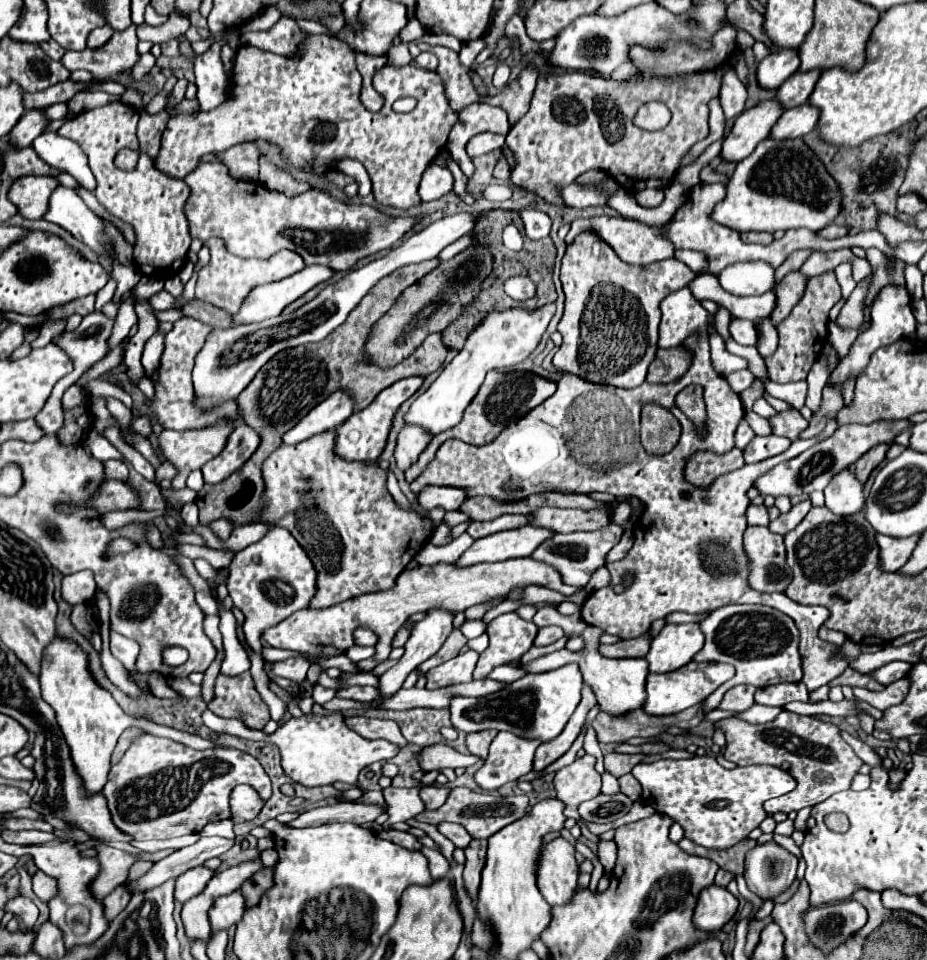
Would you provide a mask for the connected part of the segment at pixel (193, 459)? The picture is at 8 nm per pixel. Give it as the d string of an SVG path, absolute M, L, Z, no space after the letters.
M220 420L214 426L198 430L164 430L158 436L160 448L166 460L170 460L178 468L178 476L172 480L172 488L186 488L190 470L202 468L208 460L216 458L220 450L224 450L232 430L232 420Z

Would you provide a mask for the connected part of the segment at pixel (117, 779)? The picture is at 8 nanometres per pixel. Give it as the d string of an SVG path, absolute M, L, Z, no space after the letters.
M142 734L124 754L124 758L112 766L108 784L104 786L104 796L108 800L108 808L112 814L114 826L132 836L134 840L152 840L152 838L172 838L182 834L200 832L208 822L232 818L230 814L230 792L238 784L252 786L264 800L270 798L270 778L260 766L260 762L240 750L234 748L208 748L208 750L192 750L184 744L178 744L168 738L156 738L152 734Z

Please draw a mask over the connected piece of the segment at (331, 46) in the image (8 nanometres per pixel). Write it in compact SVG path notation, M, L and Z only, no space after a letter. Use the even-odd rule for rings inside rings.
M312 36L304 46L300 46L300 54L296 58L280 58L278 54L268 54L264 50L256 50L254 46L238 48L238 64L232 72L232 92L230 100L224 106L218 106L212 112L194 112L194 114L176 114L170 118L164 136L162 148L154 166L170 176L184 180L198 166L198 158L206 153L215 154L232 148L242 142L270 140L282 148L282 156L304 170L324 174L332 160L352 158L366 166L370 180L374 184L374 198L384 206L410 208L420 204L420 196L416 194L420 178L428 164L440 154L440 150L448 142L448 134L452 126L458 122L458 112L454 112L448 104L444 82L438 72L428 72L414 64L408 66L384 66L376 74L376 90L384 98L384 106L380 112L368 112L360 104L360 74L354 66L354 54L350 46L344 46L342 40L330 36ZM404 96L412 96L418 100L416 110L410 114L396 114L392 110L392 102Z

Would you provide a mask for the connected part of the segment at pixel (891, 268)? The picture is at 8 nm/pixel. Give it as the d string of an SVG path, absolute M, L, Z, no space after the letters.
M876 248L866 250L866 258L872 264L874 274L872 274L872 282L868 286L868 296L864 300L864 310L872 304L872 300L880 292L880 288L884 288L888 284L904 284L904 268L906 266L906 263L901 260L888 260Z

